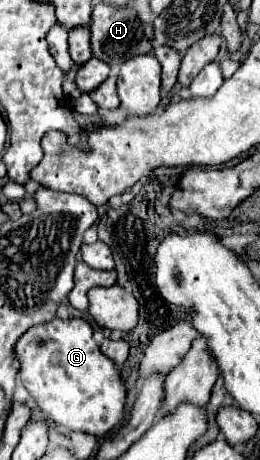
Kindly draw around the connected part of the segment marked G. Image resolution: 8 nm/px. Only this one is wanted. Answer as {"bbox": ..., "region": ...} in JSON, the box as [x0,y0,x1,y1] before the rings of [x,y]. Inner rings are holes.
{"bbox":[16,319,126,437],"region":[[[54,319],[48,325],[28,329],[16,343],[20,357],[20,379],[38,407],[70,431],[102,437],[124,421],[126,383],[120,369],[100,351],[92,337],[92,325],[84,319]]]}

